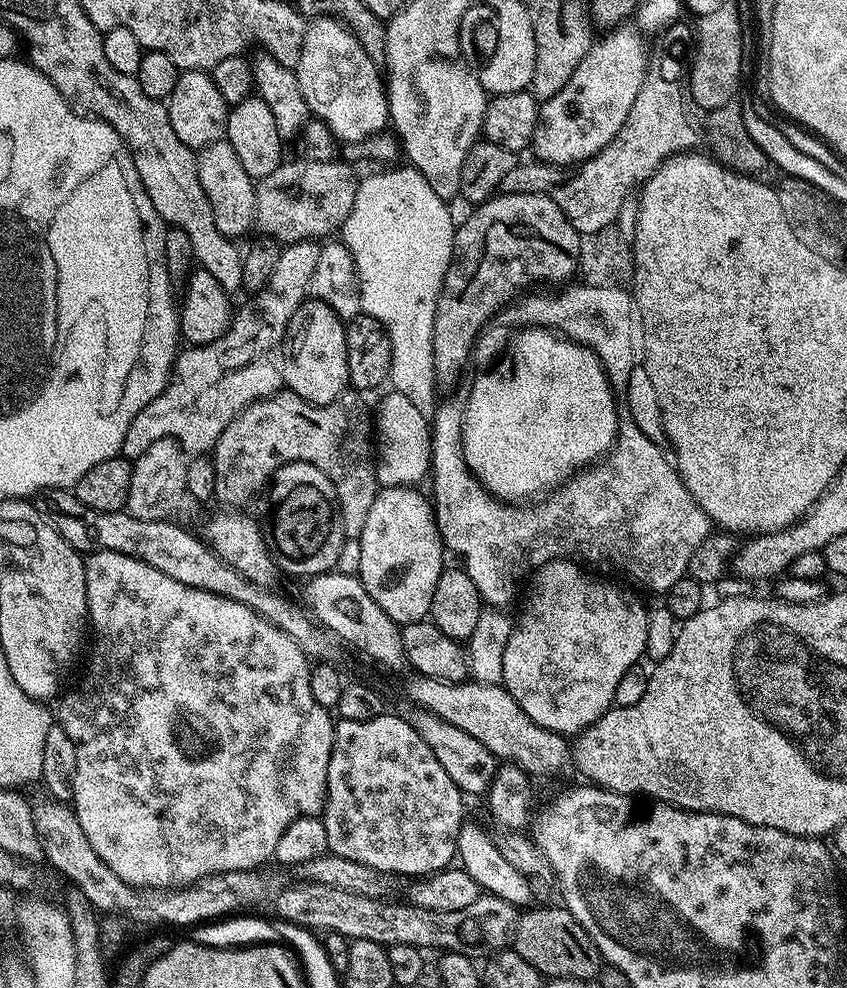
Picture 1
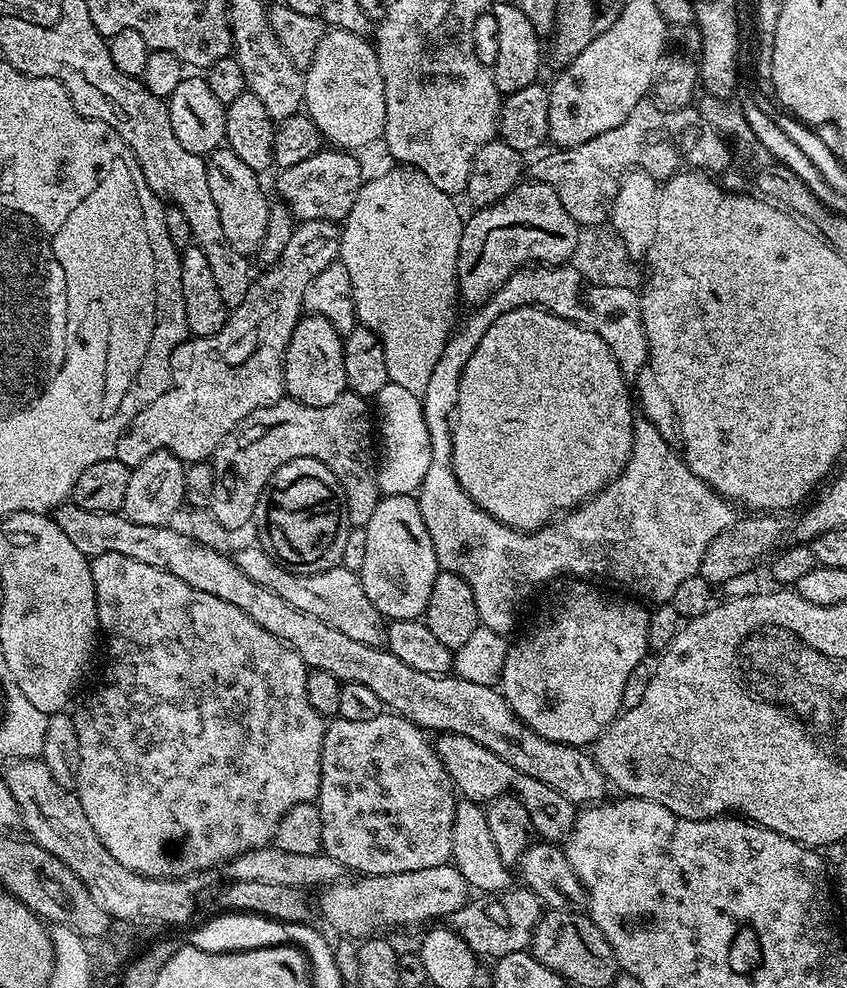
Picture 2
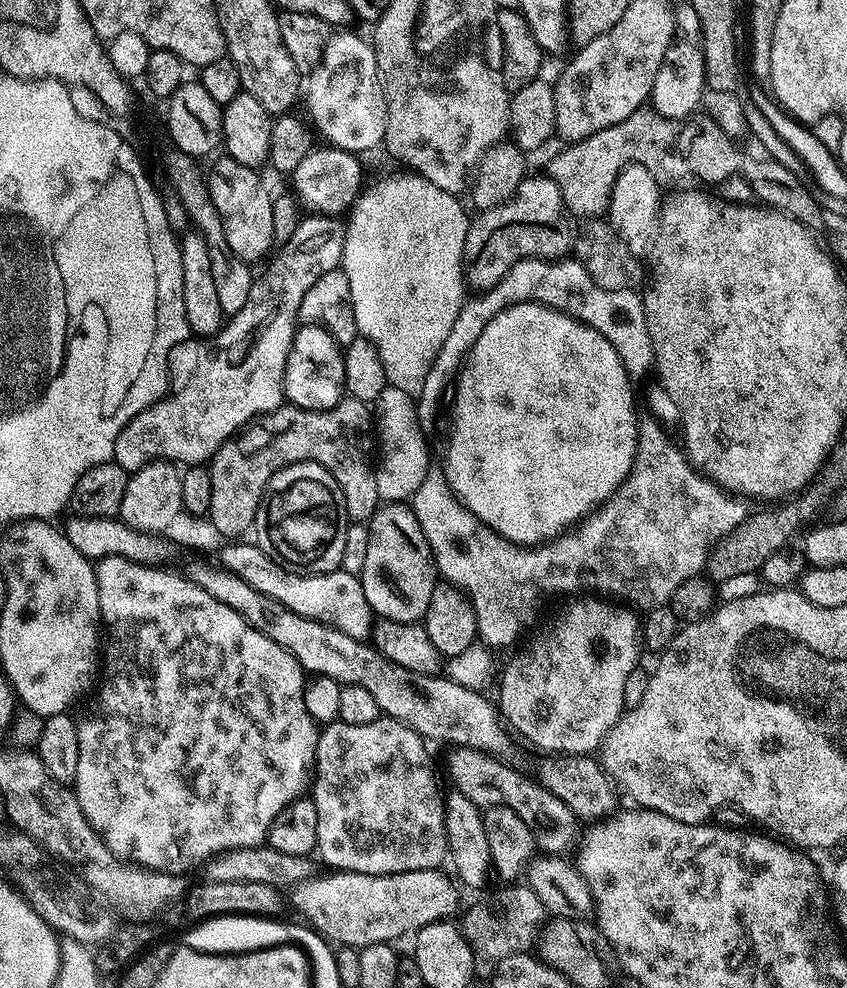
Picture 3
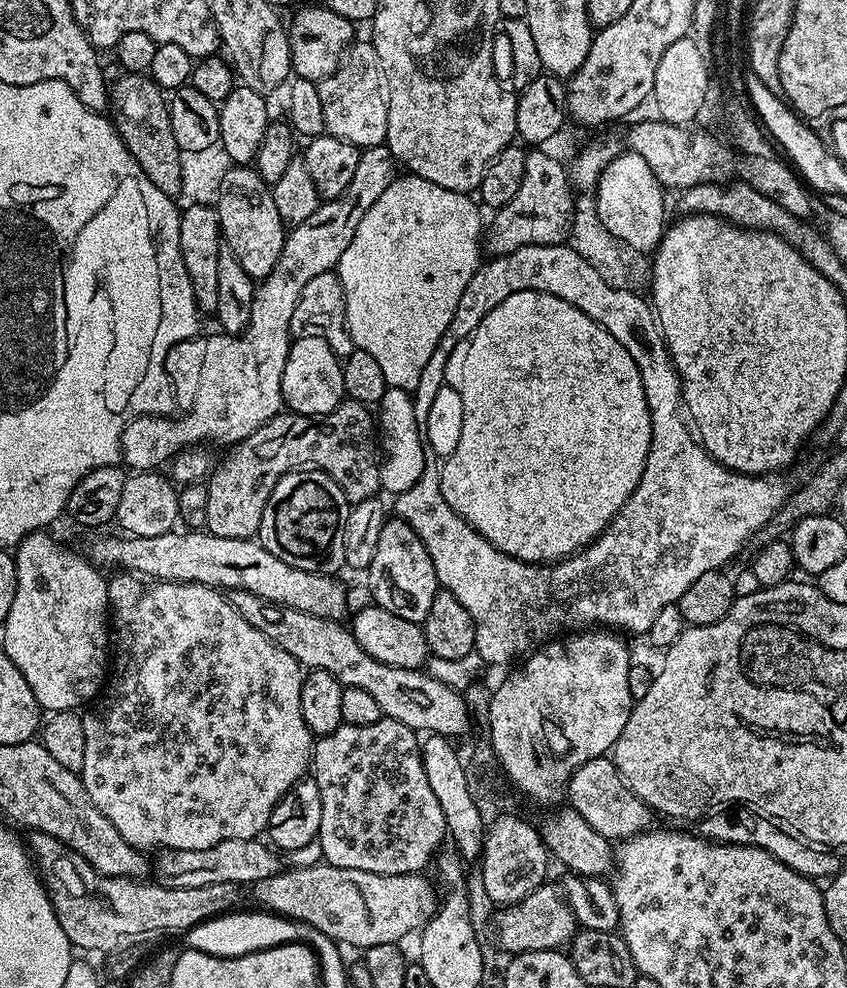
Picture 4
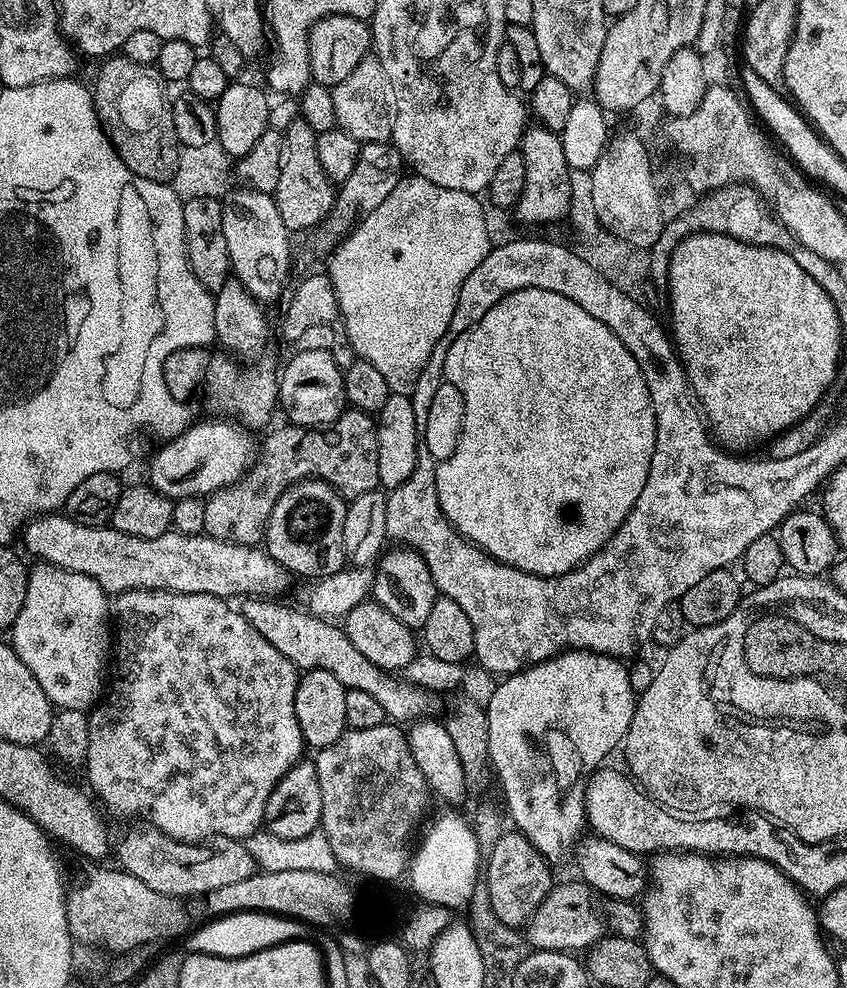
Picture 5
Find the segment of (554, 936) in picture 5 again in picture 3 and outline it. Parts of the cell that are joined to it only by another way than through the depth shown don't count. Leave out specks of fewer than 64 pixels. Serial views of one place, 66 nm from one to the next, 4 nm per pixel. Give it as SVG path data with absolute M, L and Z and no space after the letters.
M504 886L488 901L477 902L469 907L462 919L464 939L472 945L477 957L484 956L489 962L510 958L519 952L531 953L546 928L546 911L538 894L529 886Z

